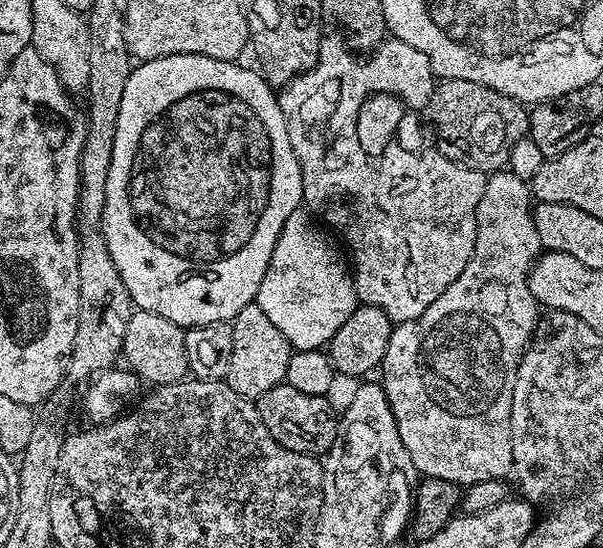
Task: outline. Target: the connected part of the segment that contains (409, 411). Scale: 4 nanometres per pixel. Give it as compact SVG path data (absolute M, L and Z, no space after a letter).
M504 168L487 174L487 183L485 184L485 192L481 192L481 204L477 204L477 240L473 244L473 256L469 256L469 264L465 264L465 272L461 272L461 276L457 276L457 280L453 284L449 284L449 288L445 288L445 292L441 292L441 296L437 296L437 300L433 300L433 304L429 304L429 308L425 308L425 312L421 312L421 316L417 316L408 322L398 323L392 329L391 339L389 340L389 348L385 348L385 356L381 367L381 385L385 396L389 400L389 404L393 408L393 416L397 420L397 432L401 432L401 442L405 444L405 450L409 452L409 456L413 460L416 471L423 478L440 478L441 480L449 480L455 482L460 488L466 488L475 485L481 481L506 479L513 470L513 444L511 443L511 409L513 408L513 380L517 380L517 368L521 364L523 354L529 349L531 339L535 337L535 325L538 324L541 317L541 307L535 301L535 292L529 281L536 258L541 253L541 245L537 234L537 228L534 227L534 216L532 214L533 199L528 183L521 176L517 176L510 168Z

